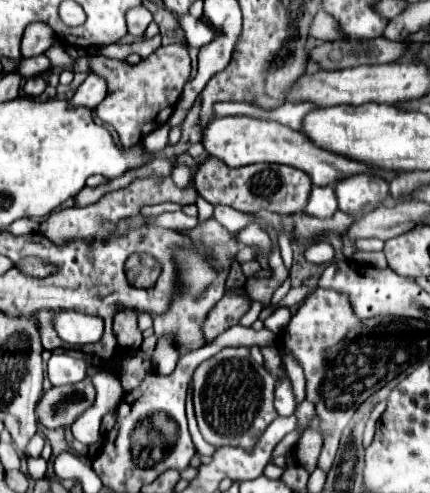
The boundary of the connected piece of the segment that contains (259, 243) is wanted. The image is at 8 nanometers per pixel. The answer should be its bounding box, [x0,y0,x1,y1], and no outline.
[236,225,270,267]

